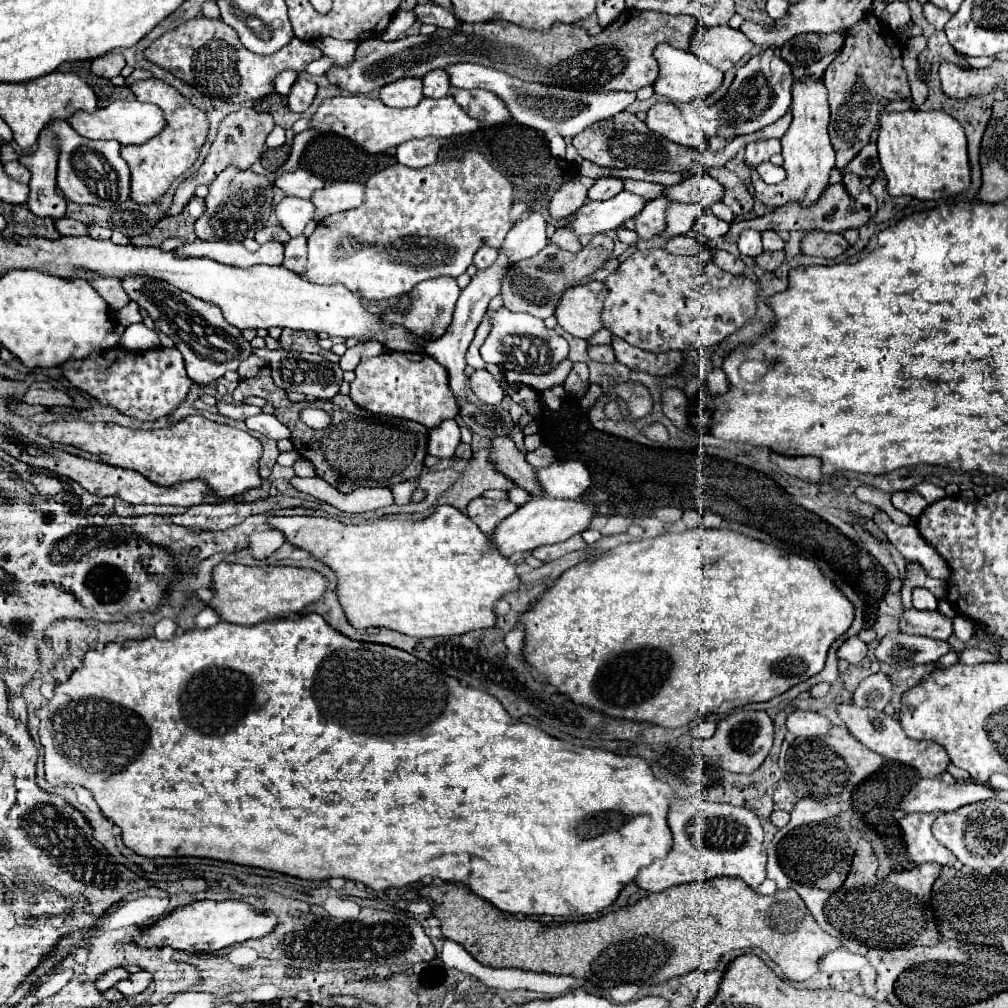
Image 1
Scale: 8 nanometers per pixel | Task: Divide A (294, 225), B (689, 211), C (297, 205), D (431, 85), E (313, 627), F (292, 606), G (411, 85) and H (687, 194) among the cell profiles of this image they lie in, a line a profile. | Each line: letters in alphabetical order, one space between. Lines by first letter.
A C
B
D
E
F
G
H

